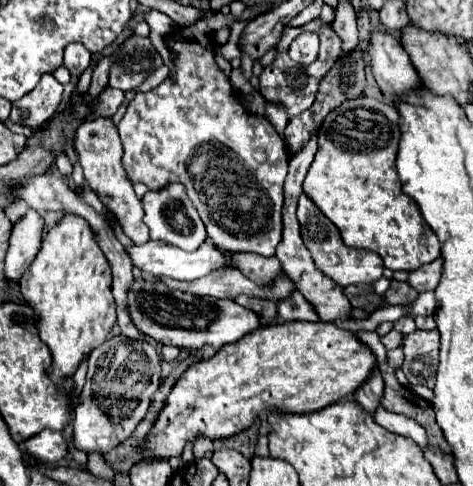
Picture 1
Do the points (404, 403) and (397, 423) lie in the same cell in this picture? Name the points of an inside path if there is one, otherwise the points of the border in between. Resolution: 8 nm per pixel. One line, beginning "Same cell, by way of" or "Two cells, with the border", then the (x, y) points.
Two cells, with the border (381, 405), (391, 412), (405, 414), (405, 416), (413, 418), (415, 422), (421, 424), (426, 430), (428, 443)

